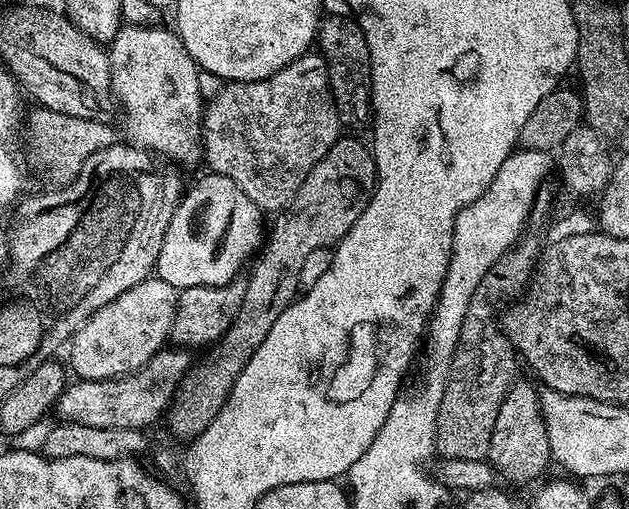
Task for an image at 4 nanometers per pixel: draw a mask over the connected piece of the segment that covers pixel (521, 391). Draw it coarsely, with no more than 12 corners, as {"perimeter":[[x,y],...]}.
{"perimeter":[[512,383],[487,461],[508,482],[550,466],[540,390]]}

